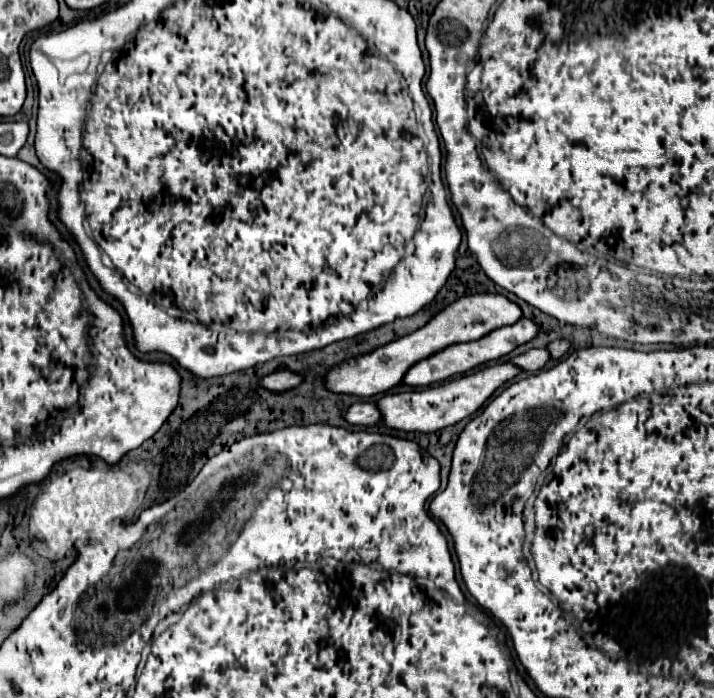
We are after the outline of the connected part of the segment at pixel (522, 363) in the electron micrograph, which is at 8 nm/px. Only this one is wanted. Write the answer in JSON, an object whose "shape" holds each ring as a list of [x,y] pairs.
{"shape":[[[532,348],[532,350],[528,350],[526,354],[512,358],[512,362],[514,362],[516,366],[520,366],[522,370],[528,370],[528,372],[538,372],[538,370],[542,370],[548,360],[550,360],[550,356],[548,356],[548,350],[546,350],[546,348]]]}

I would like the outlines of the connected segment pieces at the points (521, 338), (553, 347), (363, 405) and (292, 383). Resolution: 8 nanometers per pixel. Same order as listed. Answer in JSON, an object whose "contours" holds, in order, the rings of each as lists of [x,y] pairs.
{"contours":[[[[522,318],[518,320],[516,324],[512,326],[502,326],[502,328],[496,328],[492,330],[490,334],[486,334],[484,338],[476,340],[476,342],[464,342],[464,344],[456,344],[456,346],[448,346],[444,350],[440,350],[438,354],[432,354],[432,358],[426,358],[426,360],[420,360],[418,364],[414,364],[402,382],[410,384],[410,386],[428,386],[428,384],[434,384],[434,382],[442,382],[442,380],[448,380],[456,374],[464,374],[484,362],[490,362],[490,360],[498,360],[506,354],[510,354],[516,346],[520,344],[526,344],[530,340],[534,340],[538,334],[538,326],[532,318]]],[[[554,340],[548,344],[548,350],[550,350],[550,356],[552,358],[562,358],[568,350],[570,350],[570,342],[568,340]]],[[[358,402],[352,404],[350,410],[344,414],[344,418],[350,424],[358,424],[358,426],[376,426],[382,422],[380,410],[376,408],[374,402]]],[[[278,370],[274,374],[268,374],[262,378],[262,386],[272,390],[272,392],[284,392],[284,390],[292,390],[296,386],[300,386],[304,380],[302,374],[298,372],[290,372],[290,370]]]]}

